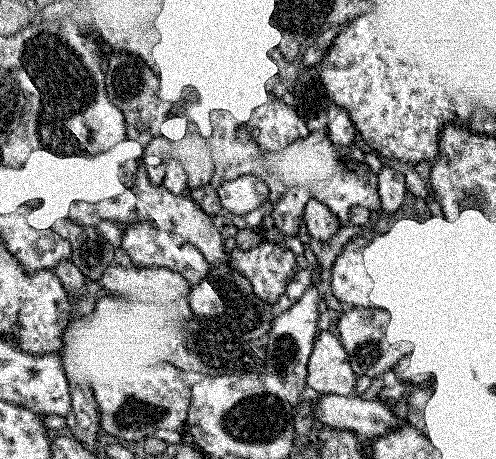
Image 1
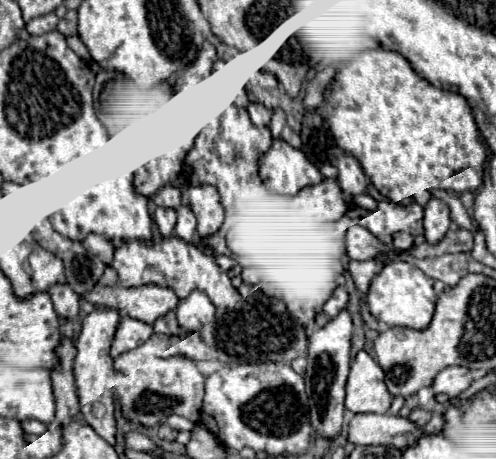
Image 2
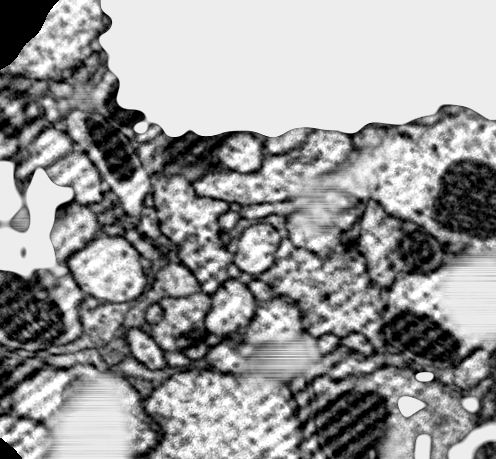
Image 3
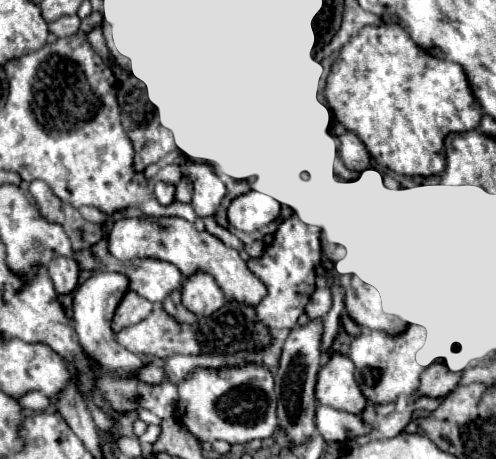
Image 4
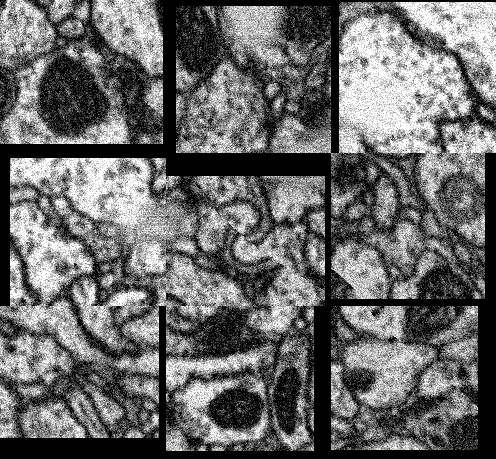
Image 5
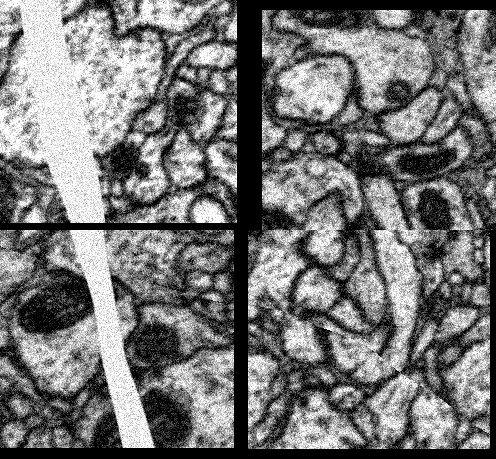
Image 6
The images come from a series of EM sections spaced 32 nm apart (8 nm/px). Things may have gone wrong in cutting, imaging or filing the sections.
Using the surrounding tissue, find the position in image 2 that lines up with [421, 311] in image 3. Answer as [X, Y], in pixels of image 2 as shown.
[152, 50]

